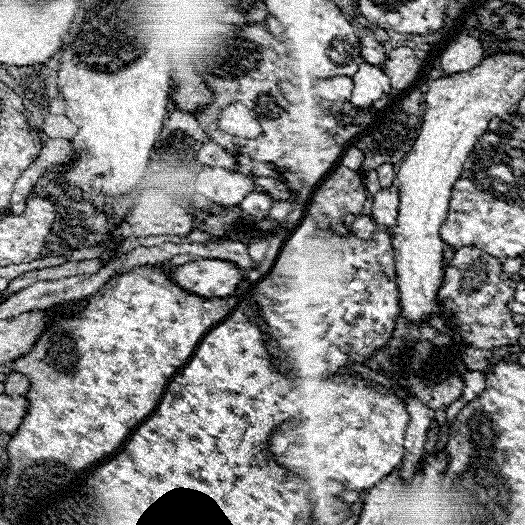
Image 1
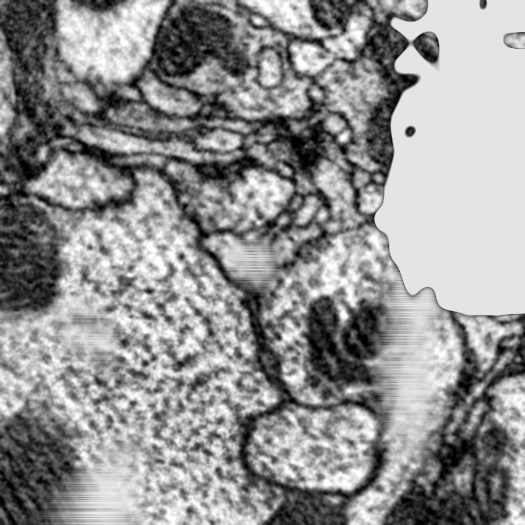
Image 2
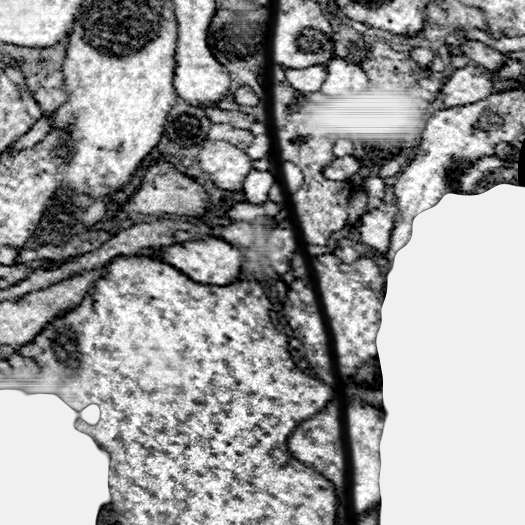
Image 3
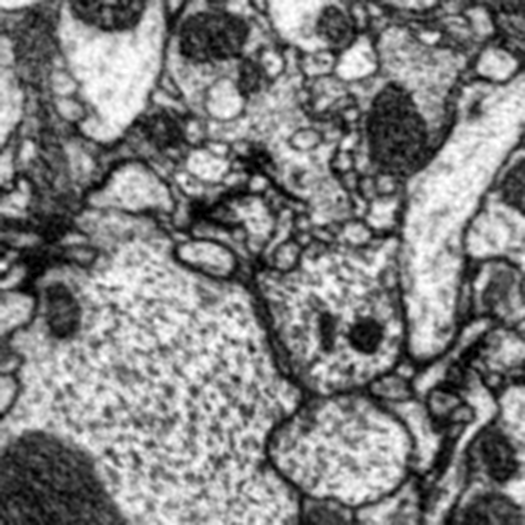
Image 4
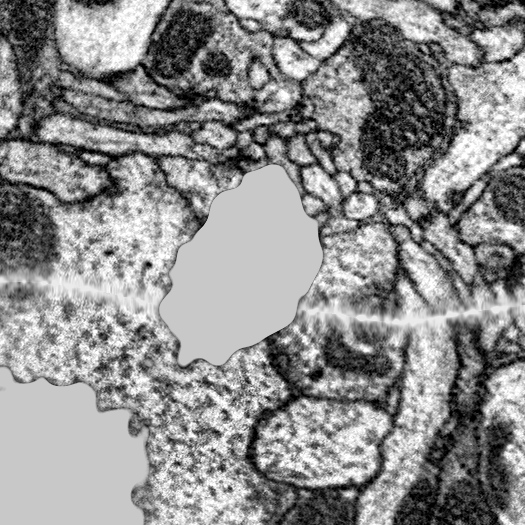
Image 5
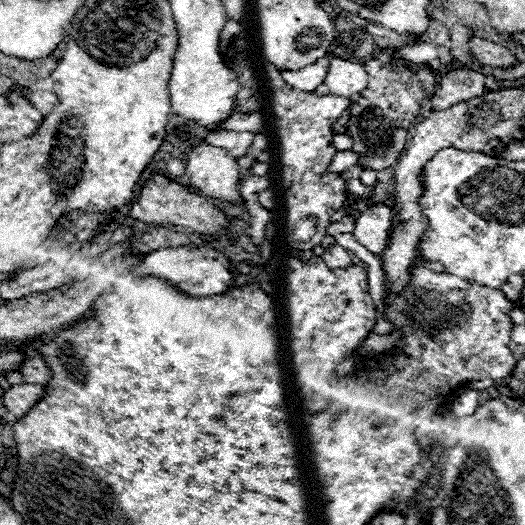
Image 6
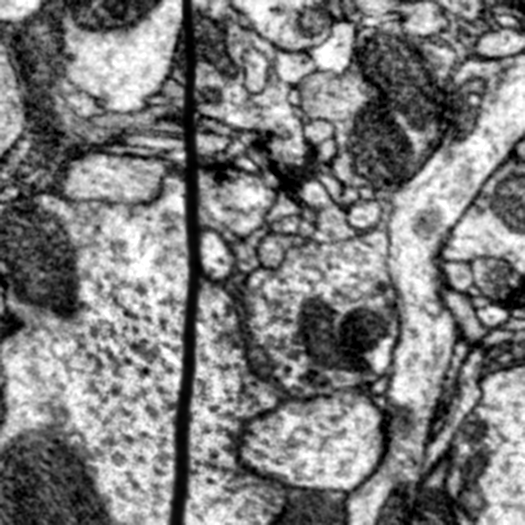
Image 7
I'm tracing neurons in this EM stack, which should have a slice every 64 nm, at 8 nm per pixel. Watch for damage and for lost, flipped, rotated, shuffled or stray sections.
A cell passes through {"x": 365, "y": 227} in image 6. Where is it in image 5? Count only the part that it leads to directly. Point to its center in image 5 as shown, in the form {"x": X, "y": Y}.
{"x": 359, "y": 206}

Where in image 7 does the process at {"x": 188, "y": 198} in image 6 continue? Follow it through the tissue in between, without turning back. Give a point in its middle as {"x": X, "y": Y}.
{"x": 100, "y": 176}

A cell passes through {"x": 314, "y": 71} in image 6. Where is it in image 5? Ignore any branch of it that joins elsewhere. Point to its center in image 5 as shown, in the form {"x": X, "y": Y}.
{"x": 294, "y": 64}

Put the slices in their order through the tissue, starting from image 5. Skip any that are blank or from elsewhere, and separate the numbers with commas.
5, 2, 7, 4, 1, 3, 6

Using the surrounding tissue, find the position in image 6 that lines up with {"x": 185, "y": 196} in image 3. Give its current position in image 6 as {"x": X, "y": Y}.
{"x": 177, "y": 201}

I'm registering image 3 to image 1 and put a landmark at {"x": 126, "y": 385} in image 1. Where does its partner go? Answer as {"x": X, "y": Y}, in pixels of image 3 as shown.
{"x": 125, "y": 370}

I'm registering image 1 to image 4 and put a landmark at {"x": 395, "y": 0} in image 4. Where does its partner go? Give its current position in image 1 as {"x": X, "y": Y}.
{"x": 398, "y": 18}

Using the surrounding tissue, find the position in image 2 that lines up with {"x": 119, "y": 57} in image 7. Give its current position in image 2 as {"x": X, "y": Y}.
{"x": 105, "y": 43}

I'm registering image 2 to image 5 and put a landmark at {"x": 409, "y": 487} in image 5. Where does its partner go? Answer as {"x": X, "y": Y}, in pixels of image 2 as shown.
{"x": 398, "y": 491}

